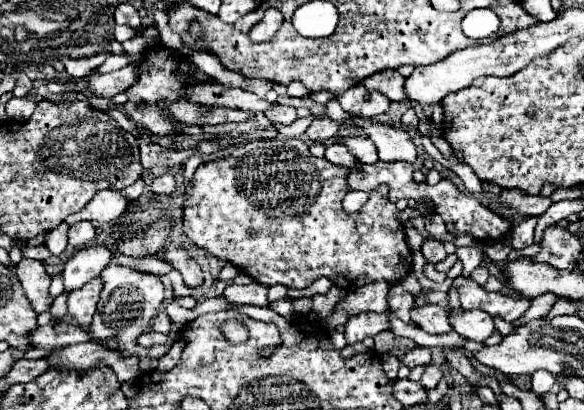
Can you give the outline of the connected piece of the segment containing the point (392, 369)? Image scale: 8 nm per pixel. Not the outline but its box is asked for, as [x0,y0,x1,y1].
[382,353,400,381]

